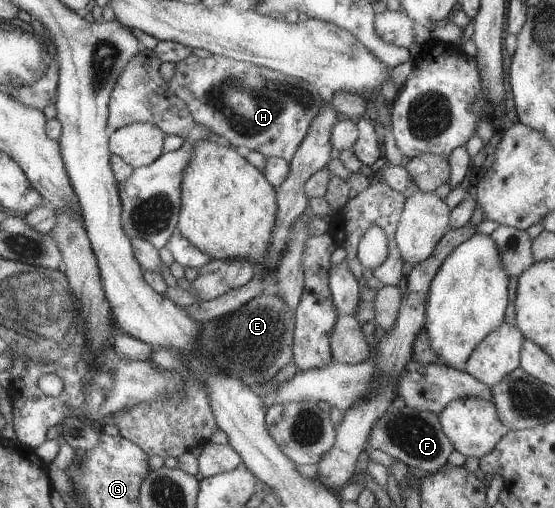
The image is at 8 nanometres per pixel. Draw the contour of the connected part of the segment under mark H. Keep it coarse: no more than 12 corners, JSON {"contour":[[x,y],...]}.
{"contour":[[214,54],[167,84],[235,148],[289,162],[314,84]]}

